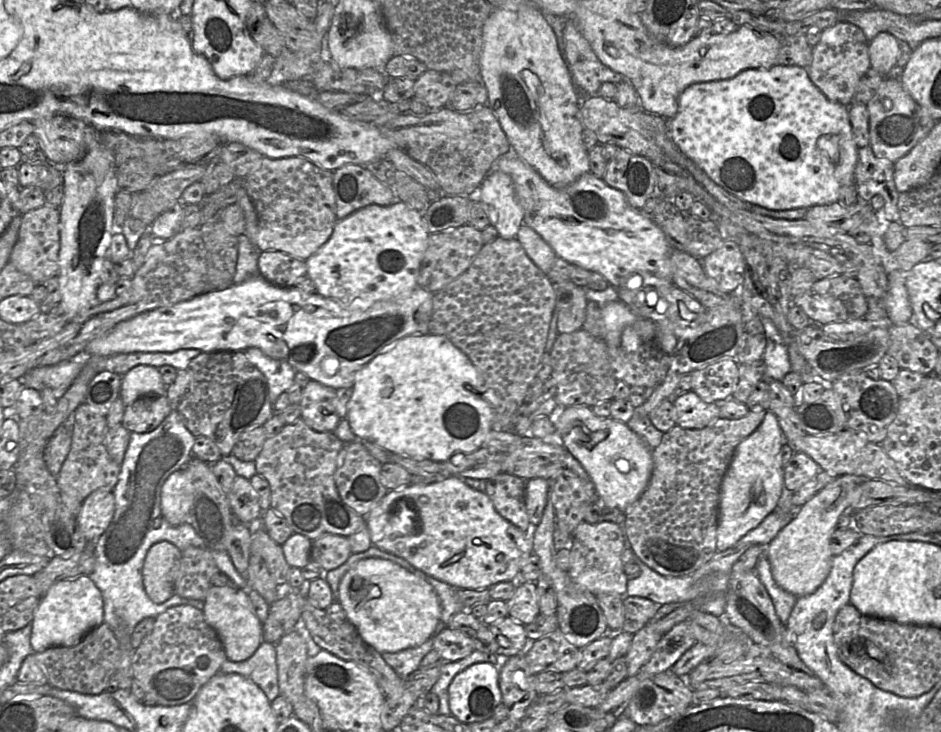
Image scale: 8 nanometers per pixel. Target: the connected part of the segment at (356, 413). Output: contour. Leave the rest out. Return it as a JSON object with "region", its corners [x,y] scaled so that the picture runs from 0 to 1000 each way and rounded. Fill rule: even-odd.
{"region":[[[440,456],[420,467],[377,511],[368,572],[384,602],[394,602],[418,620],[441,628],[473,631],[482,620],[512,611],[523,587],[524,561],[513,544],[514,518],[501,492],[469,458]]]}

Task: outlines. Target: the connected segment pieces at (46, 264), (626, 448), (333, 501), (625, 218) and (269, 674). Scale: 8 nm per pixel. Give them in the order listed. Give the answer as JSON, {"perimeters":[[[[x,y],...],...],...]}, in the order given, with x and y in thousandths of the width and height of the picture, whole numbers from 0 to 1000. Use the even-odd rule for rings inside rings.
{"perimeters":[[[[51,279],[23,292],[18,328],[13,340],[10,358],[20,370],[34,380],[40,389],[48,388],[49,384],[63,374],[63,302],[63,286]]],[[[626,556],[595,557],[589,574],[593,602],[622,641],[640,690],[664,699],[690,661],[694,613],[666,579],[649,570],[635,570]]],[[[319,571],[312,578],[304,579],[294,594],[284,597],[270,630],[273,648],[286,660],[287,694],[304,710],[312,730],[320,730],[332,740],[344,730],[371,734],[389,719],[388,706],[366,687],[356,663],[355,648],[365,609],[366,605],[354,590],[337,590]]],[[[545,206],[531,213],[523,227],[523,232],[533,234],[539,236],[544,243],[548,266],[557,286],[557,305],[567,313],[589,342],[592,351],[595,351],[603,358],[622,366],[628,372],[635,372],[640,374],[647,385],[648,391],[652,395],[659,391],[664,391],[663,387],[672,376],[680,376],[682,378],[682,393],[683,400],[685,392],[694,392],[698,395],[699,392],[712,392],[715,389],[713,383],[713,365],[712,365],[712,336],[710,335],[707,322],[699,309],[692,301],[687,298],[679,287],[673,284],[666,275],[665,269],[661,262],[646,254],[641,243],[635,243],[628,238],[627,235],[622,236],[615,242],[611,249],[607,250],[600,255],[588,255],[582,251],[566,230],[560,225],[555,217],[553,217]]],[[[278,877],[271,892],[260,903],[240,902],[233,919],[251,919],[268,929],[278,941],[287,960],[298,949],[291,880]]]]}

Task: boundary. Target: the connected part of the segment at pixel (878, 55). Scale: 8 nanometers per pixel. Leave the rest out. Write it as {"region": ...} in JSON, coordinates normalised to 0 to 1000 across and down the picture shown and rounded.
{"region":[[[944,44],[932,46],[922,61],[925,92],[937,104],[952,90],[955,78],[955,55]]]}

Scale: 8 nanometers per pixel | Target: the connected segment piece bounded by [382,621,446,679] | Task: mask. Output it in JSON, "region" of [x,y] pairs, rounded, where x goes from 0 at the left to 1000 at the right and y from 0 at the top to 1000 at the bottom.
{"region":[[[468,848],[460,867],[446,883],[434,885],[420,892],[406,892],[408,903],[425,926],[433,926],[436,921],[446,913],[448,900],[460,887],[461,873],[472,857],[474,857],[474,854]]]}

